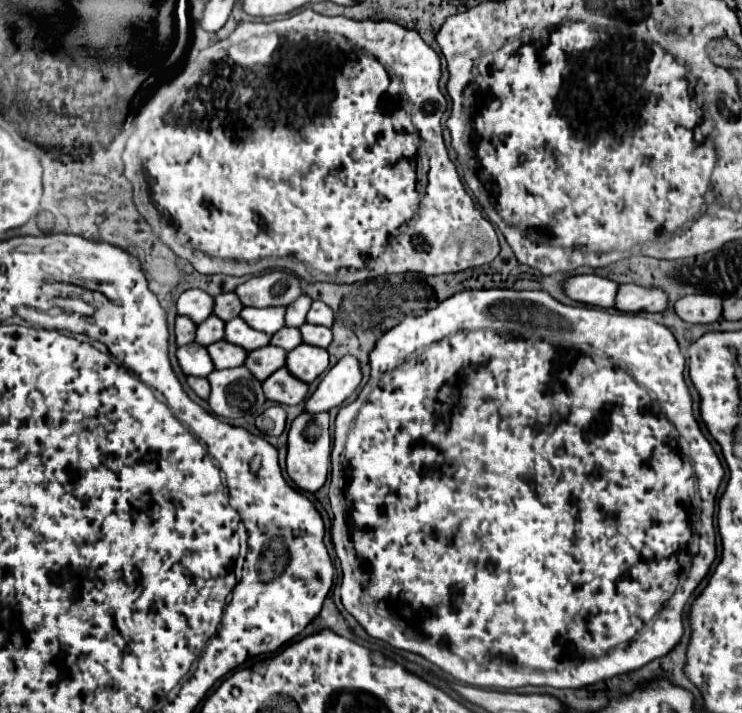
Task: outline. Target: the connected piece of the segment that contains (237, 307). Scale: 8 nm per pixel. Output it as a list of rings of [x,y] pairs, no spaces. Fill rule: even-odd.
[[[222,293],[222,295],[214,297],[212,315],[222,319],[224,323],[238,317],[240,311],[242,311],[242,303],[240,303],[240,299],[236,299],[236,293]]]

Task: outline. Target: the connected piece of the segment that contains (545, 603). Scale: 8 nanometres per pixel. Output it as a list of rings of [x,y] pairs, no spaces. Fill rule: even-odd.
[[[462,291],[442,301],[438,307],[426,311],[424,315],[407,316],[370,351],[371,375],[368,383],[358,394],[356,401],[340,408],[335,419],[330,505],[340,503],[346,509],[346,519],[341,525],[333,522],[330,533],[342,565],[340,599],[344,609],[364,627],[370,637],[382,639],[396,649],[422,655],[443,673],[451,674],[453,680],[478,687],[490,687],[492,683],[494,689],[516,689],[524,685],[580,689],[614,675],[640,669],[646,663],[664,657],[680,643],[684,635],[682,611],[694,589],[708,575],[712,561],[716,559],[716,533],[712,521],[716,493],[724,479],[720,459],[716,457],[710,441],[704,437],[694,417],[692,395],[686,389],[688,385],[684,381],[684,363],[684,355],[680,353],[674,335],[664,325],[638,313],[608,313],[604,309],[568,307],[558,303],[544,291]],[[519,325],[528,327],[528,331],[518,331]],[[550,327],[556,329],[556,343],[572,343],[575,347],[548,343],[548,339],[532,333],[536,329],[550,331]],[[406,377],[416,377],[416,383],[408,383]],[[694,493],[701,497],[700,510],[704,515],[695,534],[692,531],[692,521],[686,513]],[[344,540],[352,541],[360,565],[360,577],[362,581],[366,581],[368,595],[380,609],[392,615],[398,627],[388,617],[378,615],[376,607],[366,603],[364,587],[356,583],[350,553],[344,551]],[[400,627],[412,627],[416,629],[416,635],[402,633]],[[620,643],[628,643],[628,646],[626,649],[614,648]]]

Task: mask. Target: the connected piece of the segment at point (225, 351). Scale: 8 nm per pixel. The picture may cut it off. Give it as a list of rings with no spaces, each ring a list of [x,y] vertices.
[[[218,341],[218,343],[208,345],[206,349],[214,363],[214,369],[232,369],[232,367],[244,365],[246,351],[240,351],[240,347],[232,347],[232,343]]]

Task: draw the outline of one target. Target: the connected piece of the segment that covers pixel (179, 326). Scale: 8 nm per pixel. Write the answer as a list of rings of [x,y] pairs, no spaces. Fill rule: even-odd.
[[[176,317],[174,333],[176,333],[176,347],[188,345],[188,343],[192,343],[192,341],[194,341],[194,337],[196,337],[196,325],[194,325],[190,319]]]

